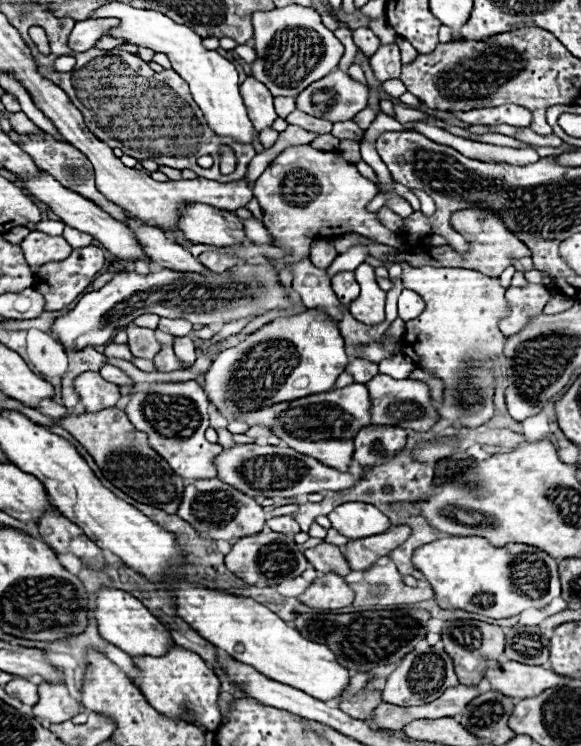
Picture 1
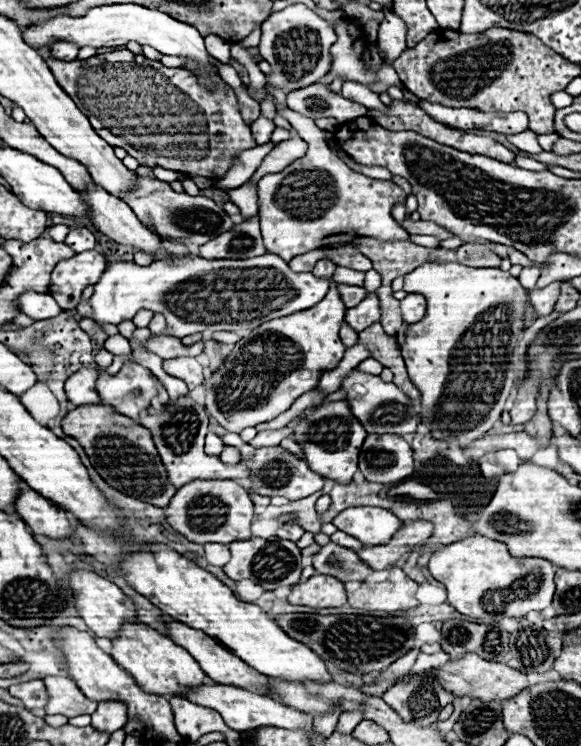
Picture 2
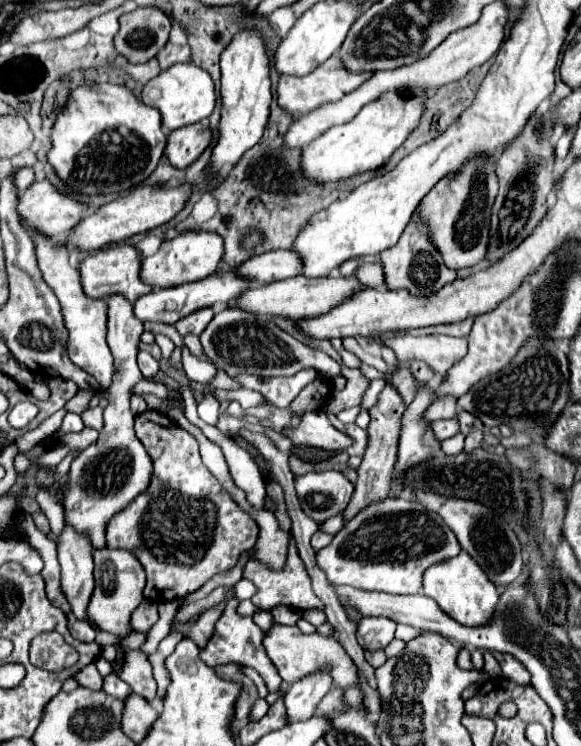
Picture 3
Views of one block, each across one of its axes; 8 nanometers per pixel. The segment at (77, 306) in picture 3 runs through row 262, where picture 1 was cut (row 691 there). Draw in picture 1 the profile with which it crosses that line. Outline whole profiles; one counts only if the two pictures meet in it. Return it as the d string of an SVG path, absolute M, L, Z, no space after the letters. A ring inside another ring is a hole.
M42 682L38 686L38 704L34 706L36 718L46 718L52 724L66 722L80 712L88 712L76 698L70 696L64 682Z

